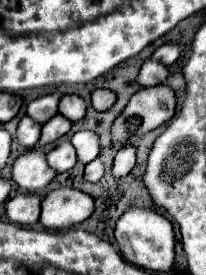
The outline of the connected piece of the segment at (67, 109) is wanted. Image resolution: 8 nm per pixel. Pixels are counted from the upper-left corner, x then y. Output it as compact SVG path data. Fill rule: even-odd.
M64 95L58 105L58 113L68 117L70 121L80 121L86 113L86 103L80 95Z

